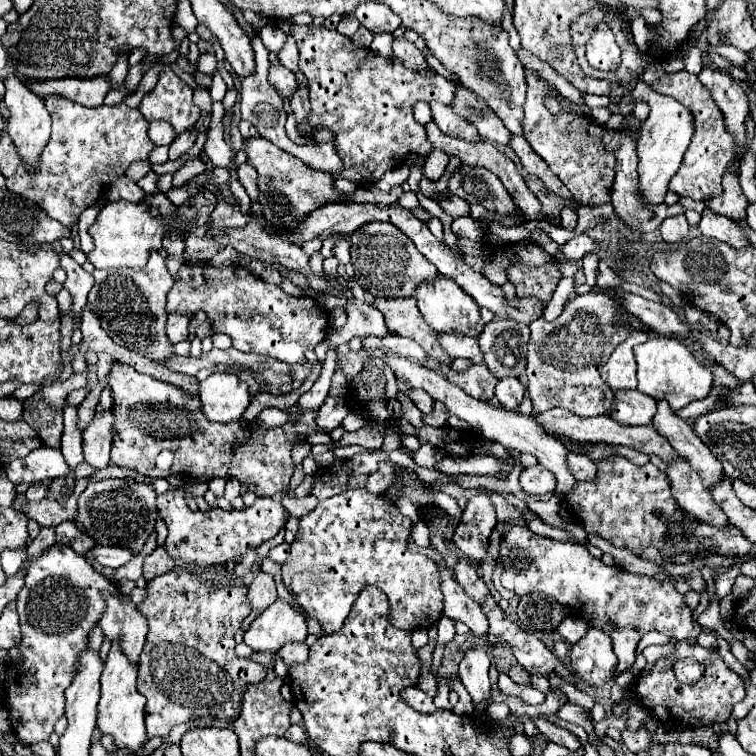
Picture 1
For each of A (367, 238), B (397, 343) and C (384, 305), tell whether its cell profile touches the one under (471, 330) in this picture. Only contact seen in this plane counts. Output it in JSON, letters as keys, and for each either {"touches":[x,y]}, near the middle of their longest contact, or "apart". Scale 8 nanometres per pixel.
{"A":{"touches":[423,282]},"B":"apart","C":{"touches":[423,317]}}

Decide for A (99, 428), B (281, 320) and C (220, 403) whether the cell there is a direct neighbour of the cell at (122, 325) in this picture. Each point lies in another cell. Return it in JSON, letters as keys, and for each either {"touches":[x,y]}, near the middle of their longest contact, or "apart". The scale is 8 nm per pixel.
{"A":"apart","B":{"touches":[166,298]},"C":"apart"}

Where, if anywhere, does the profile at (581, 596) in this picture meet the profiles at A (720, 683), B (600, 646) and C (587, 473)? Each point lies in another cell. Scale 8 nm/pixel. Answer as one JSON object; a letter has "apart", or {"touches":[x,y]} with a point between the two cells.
{"A":{"touches":[687,642]},"B":{"touches":[610,641]},"C":"apart"}

